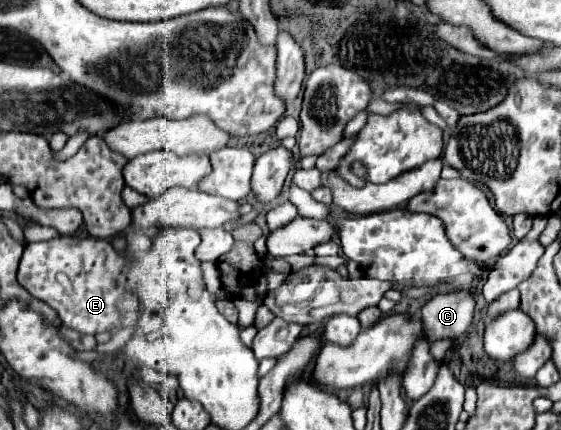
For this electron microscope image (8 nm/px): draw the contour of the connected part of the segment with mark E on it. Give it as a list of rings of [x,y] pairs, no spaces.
[[[52,238],[26,246],[18,266],[18,284],[34,298],[52,306],[64,326],[82,334],[110,332],[120,318],[116,304],[122,292],[116,288],[116,278],[122,266],[124,258],[108,240]]]

